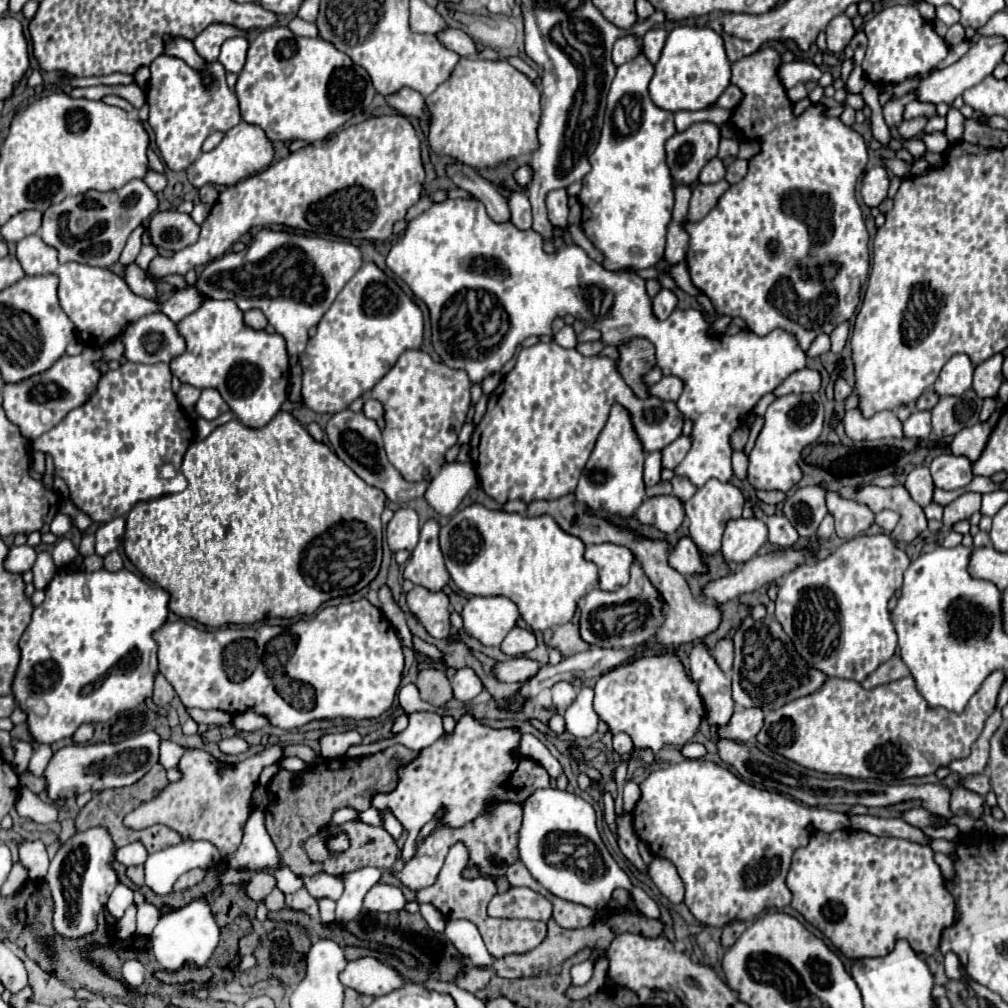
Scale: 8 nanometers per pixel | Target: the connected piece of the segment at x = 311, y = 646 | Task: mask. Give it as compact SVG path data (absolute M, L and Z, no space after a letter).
M359 599L359 601L351 601L351 603L343 603L337 607L325 607L319 613L311 615L311 617L303 617L299 621L295 621L295 625L289 627L281 627L281 625L261 625L257 629L215 629L215 631L207 631L207 629L197 629L185 621L167 621L157 633L155 633L155 641L159 643L159 673L165 675L165 679L173 685L175 693L179 695L179 699L183 701L185 707L199 707L199 709L219 709L231 715L239 715L245 711L253 711L259 713L263 717L267 717L273 727L279 729L297 729L307 725L309 721L331 721L331 719L353 719L353 721L361 721L361 719L377 719L383 713L387 713L393 707L393 699L397 689L401 687L401 677L403 677L403 645L397 639L395 627L391 625L391 621L375 607L371 605L367 599Z

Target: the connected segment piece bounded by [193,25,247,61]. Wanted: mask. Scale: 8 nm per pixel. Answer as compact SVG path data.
M211 25L207 29L203 29L197 37L195 37L195 49L197 53L205 59L205 61L217 61L219 57L219 49L223 45L225 39L235 37L235 35L247 35L245 31L231 27L231 25Z

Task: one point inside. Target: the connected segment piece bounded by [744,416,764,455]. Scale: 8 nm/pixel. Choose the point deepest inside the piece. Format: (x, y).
(757, 426)

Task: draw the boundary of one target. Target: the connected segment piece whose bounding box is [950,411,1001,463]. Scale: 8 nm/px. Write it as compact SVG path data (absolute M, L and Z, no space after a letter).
M995 411L989 421L977 423L977 425L973 425L969 429L962 429L957 433L950 444L951 453L956 456L963 455L971 463L975 463L975 459L979 459L979 455L983 453L983 447L991 435L991 429L995 427L995 423L999 419L999 413L1001 411Z

